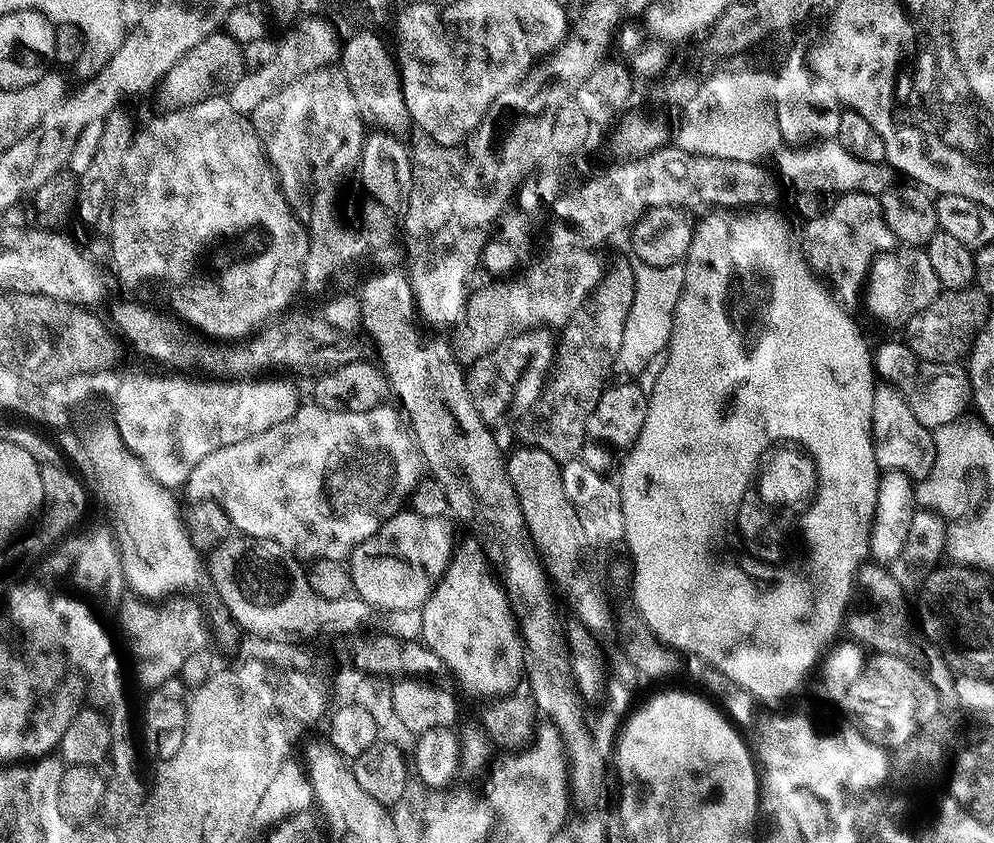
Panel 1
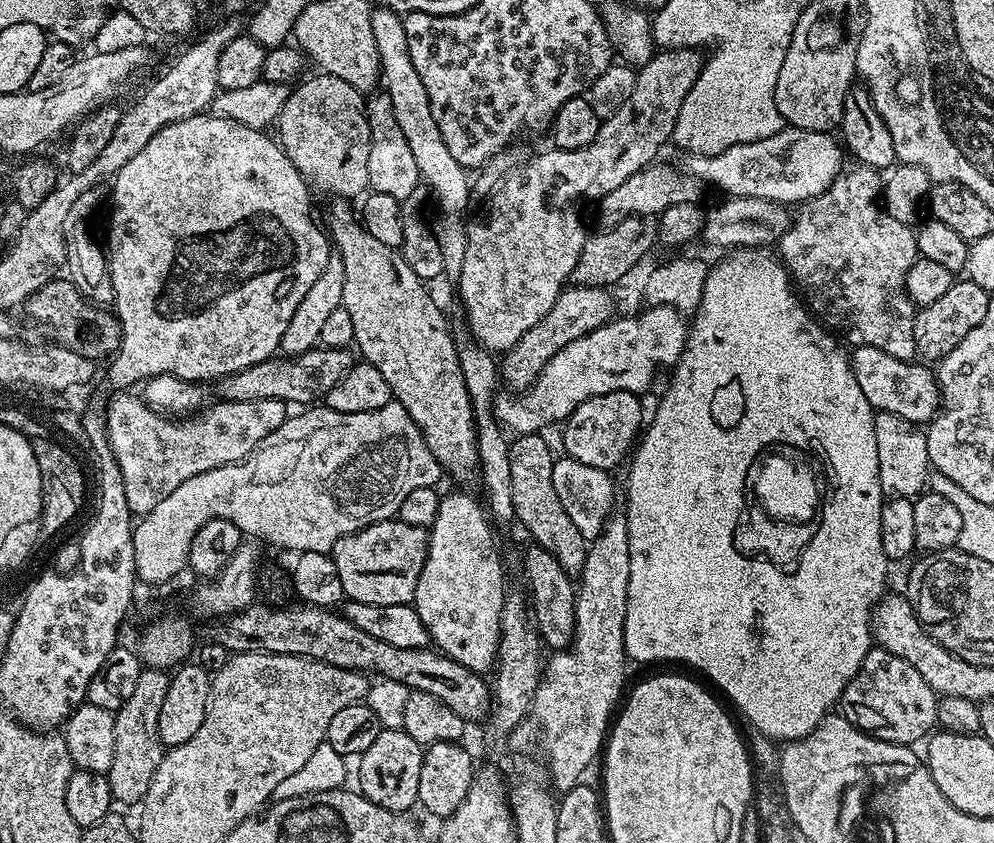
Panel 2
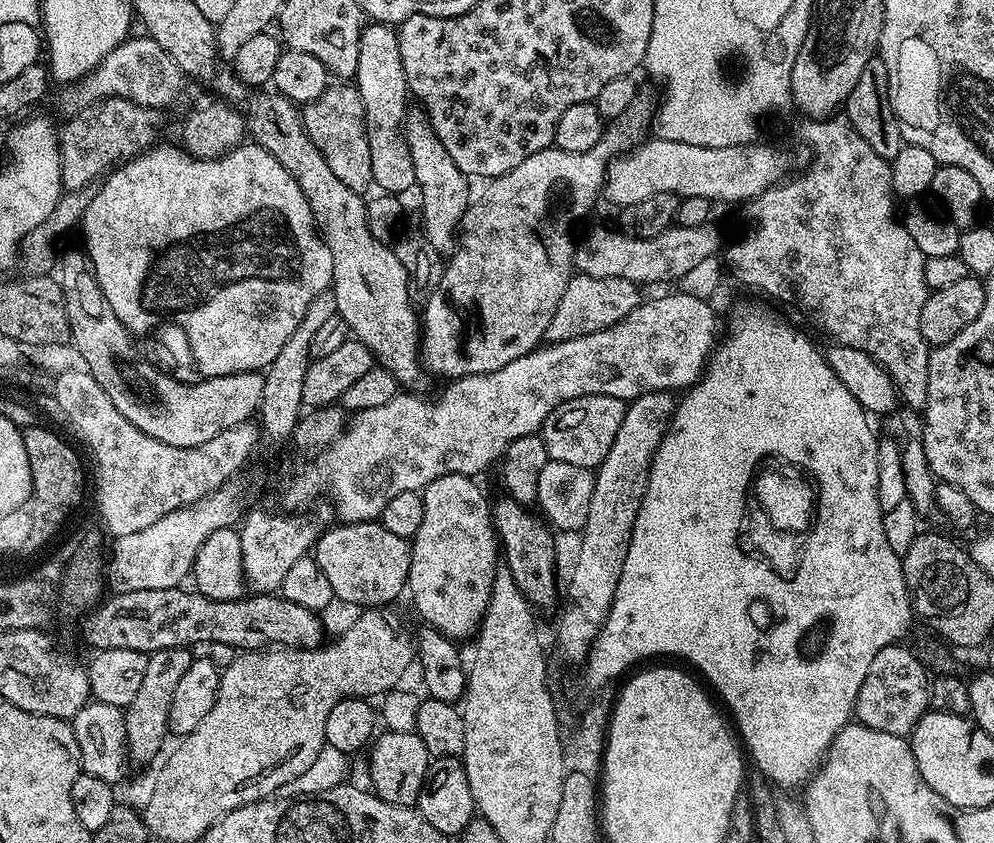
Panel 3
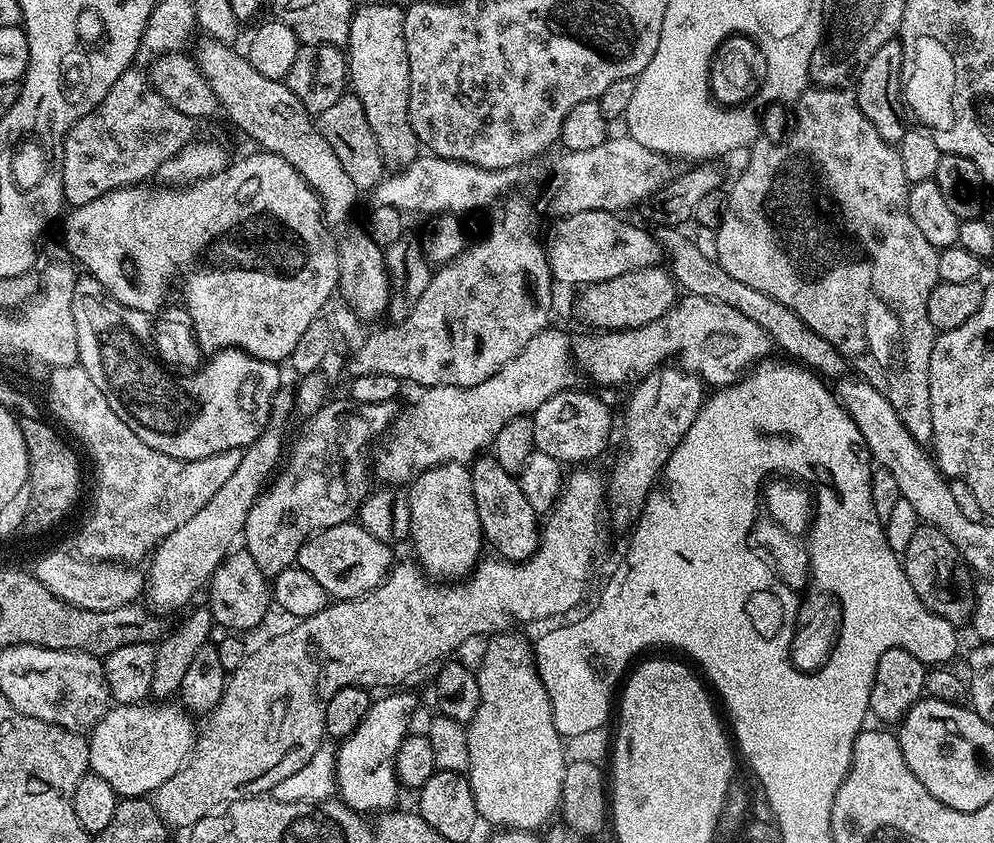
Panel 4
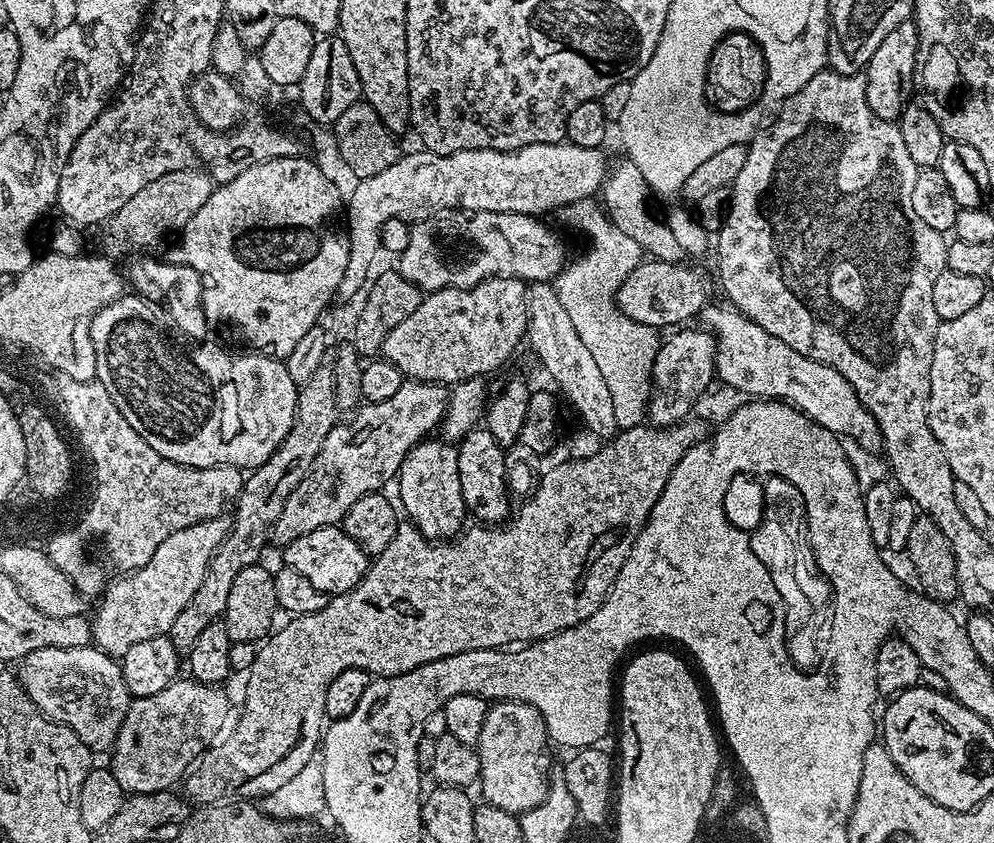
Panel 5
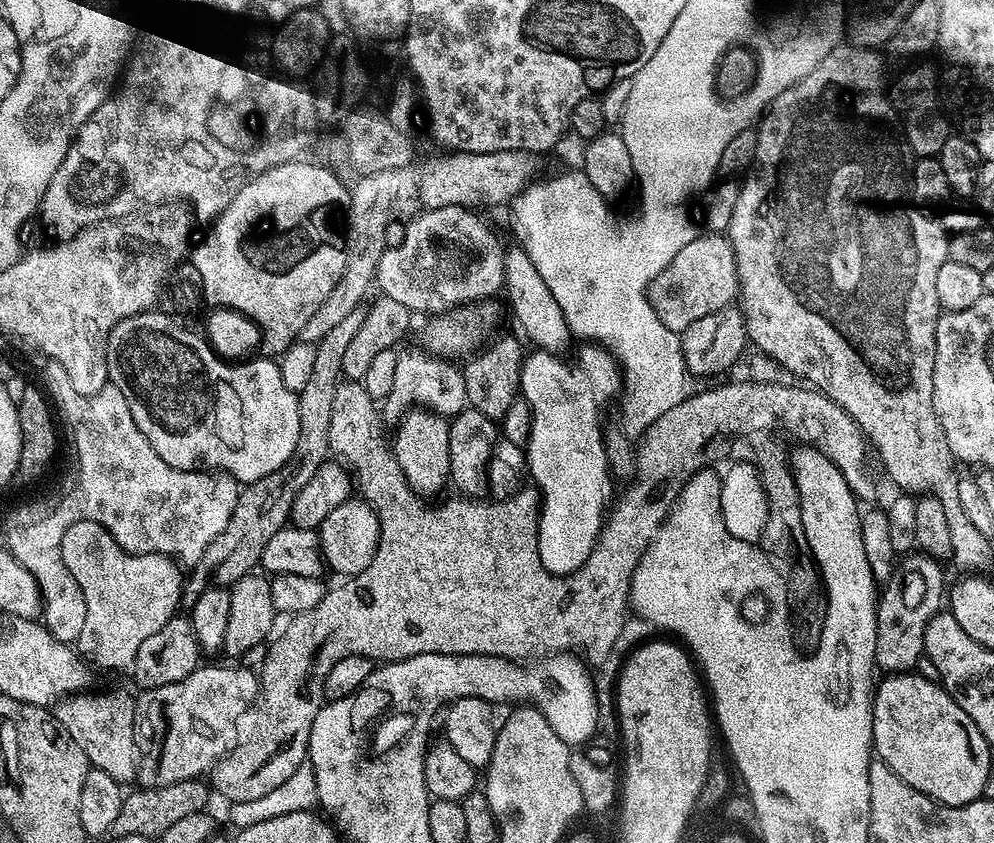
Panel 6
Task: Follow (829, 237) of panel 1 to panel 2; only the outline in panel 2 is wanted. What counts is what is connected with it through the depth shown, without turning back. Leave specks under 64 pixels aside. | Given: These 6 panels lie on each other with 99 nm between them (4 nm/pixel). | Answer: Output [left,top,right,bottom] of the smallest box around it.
[778,166,918,361]

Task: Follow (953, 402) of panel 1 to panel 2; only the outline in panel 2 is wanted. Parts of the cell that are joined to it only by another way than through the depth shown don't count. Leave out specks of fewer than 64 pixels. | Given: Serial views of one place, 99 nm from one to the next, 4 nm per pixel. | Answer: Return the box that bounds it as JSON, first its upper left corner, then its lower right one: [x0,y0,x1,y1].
[850,346,940,426]

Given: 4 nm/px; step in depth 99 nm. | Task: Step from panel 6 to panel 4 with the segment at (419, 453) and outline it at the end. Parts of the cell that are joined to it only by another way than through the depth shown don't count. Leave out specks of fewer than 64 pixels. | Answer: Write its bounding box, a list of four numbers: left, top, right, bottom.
[406,462,486,582]

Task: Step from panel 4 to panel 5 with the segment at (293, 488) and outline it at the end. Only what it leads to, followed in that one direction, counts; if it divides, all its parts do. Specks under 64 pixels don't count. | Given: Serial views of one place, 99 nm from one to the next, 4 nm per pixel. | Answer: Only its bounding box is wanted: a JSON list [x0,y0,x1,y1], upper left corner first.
[271,379,449,546]

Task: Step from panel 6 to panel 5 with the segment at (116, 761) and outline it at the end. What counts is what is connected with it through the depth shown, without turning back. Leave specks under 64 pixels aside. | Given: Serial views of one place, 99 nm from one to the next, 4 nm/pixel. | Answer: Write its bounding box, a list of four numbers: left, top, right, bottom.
[18,646,130,753]

